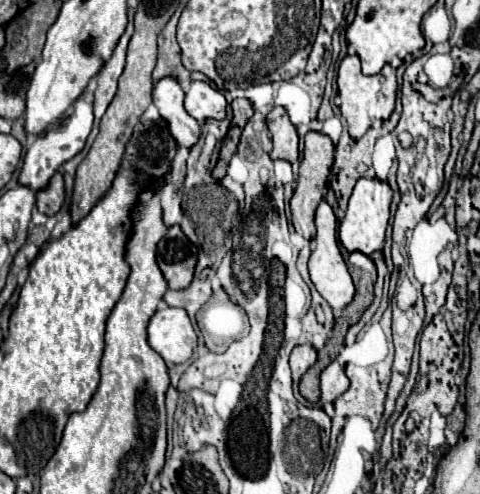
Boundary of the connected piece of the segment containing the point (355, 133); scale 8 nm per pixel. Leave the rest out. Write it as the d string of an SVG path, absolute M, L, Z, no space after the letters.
M345 56L339 64L337 72L338 96L341 98L341 114L347 120L349 126L349 136L351 138L361 138L373 120L387 120L395 108L395 98L397 98L397 78L395 70L387 64L383 70L375 76L365 76L361 74L359 68L359 56Z

